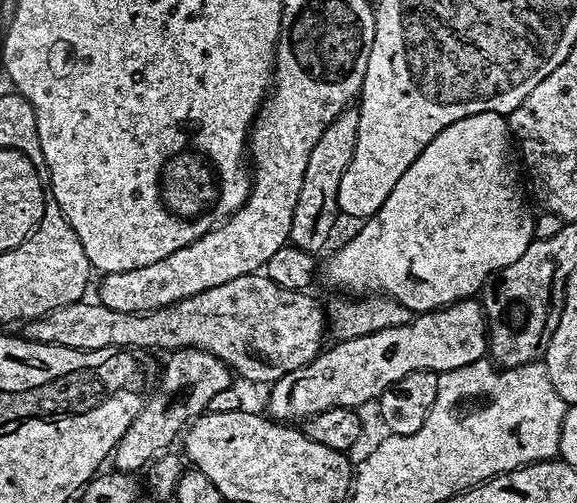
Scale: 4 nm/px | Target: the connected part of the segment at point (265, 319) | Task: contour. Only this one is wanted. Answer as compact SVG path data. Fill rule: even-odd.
M259 272L236 276L236 280L220 284L220 288L208 288L208 292L188 296L184 300L144 314L116 312L97 300L73 302L50 311L43 318L29 319L25 323L24 334L32 342L51 342L54 346L77 350L99 350L113 346L133 348L135 351L154 350L157 346L166 350L165 352L203 350L205 354L210 354L225 366L229 366L237 377L239 374L250 382L273 384L279 382L288 372L317 358L323 349L322 334L324 336L327 333L327 311L312 295L313 293L305 290L280 288L280 284L272 284L272 280L268 280L265 273Z

